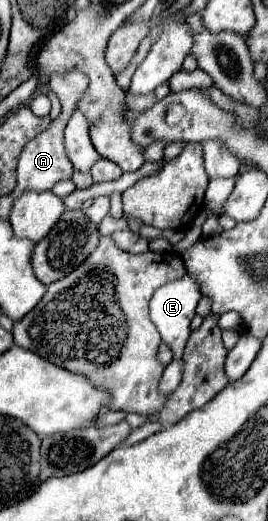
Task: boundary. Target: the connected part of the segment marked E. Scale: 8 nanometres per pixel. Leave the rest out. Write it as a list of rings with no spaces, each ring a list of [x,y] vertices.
[[[183,275],[181,279],[175,279],[163,287],[159,287],[153,297],[151,297],[151,303],[149,303],[149,313],[151,313],[151,321],[155,323],[157,331],[161,333],[161,339],[163,343],[169,345],[169,349],[173,351],[173,357],[175,359],[181,359],[183,357],[183,349],[185,349],[185,343],[189,339],[189,333],[191,333],[191,319],[195,317],[195,307],[201,299],[201,291],[199,291],[199,285],[195,283],[195,279],[191,279],[191,275]]]

